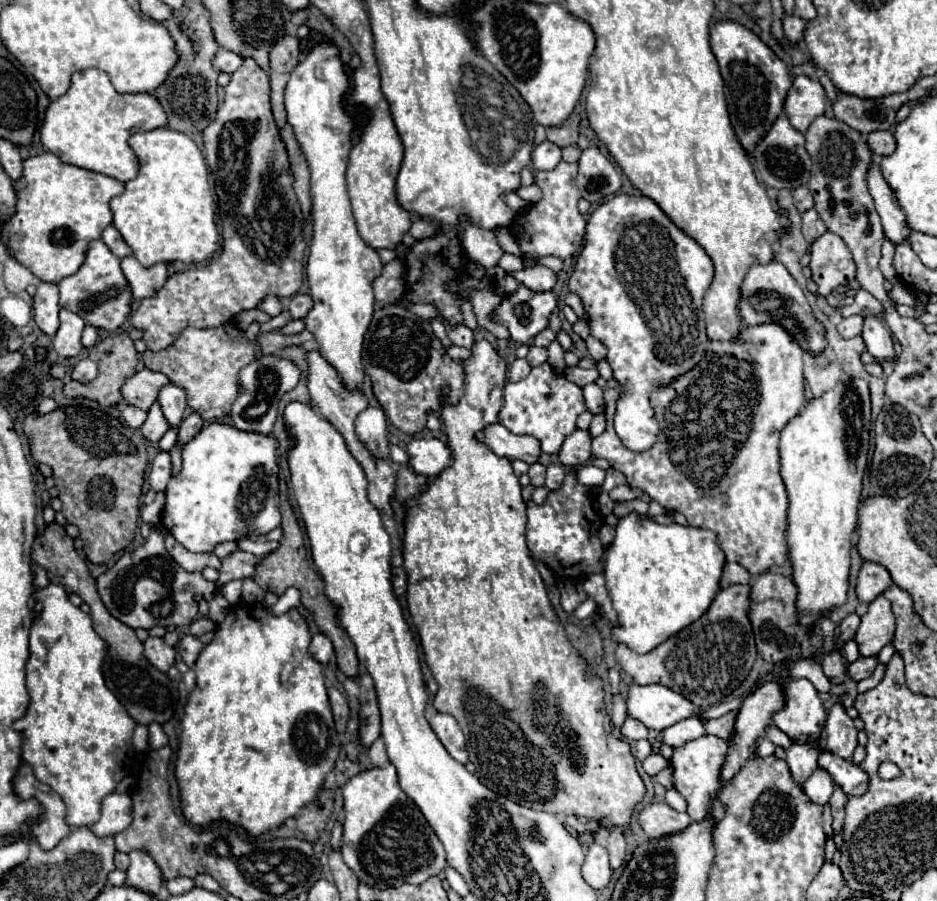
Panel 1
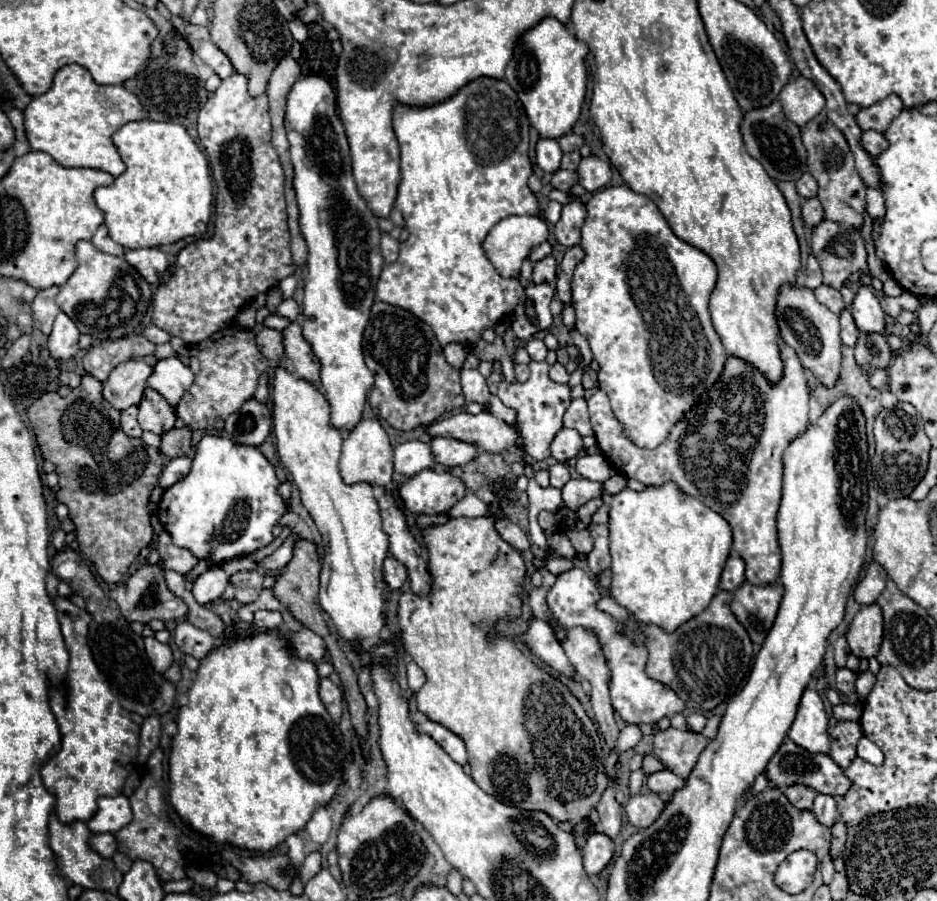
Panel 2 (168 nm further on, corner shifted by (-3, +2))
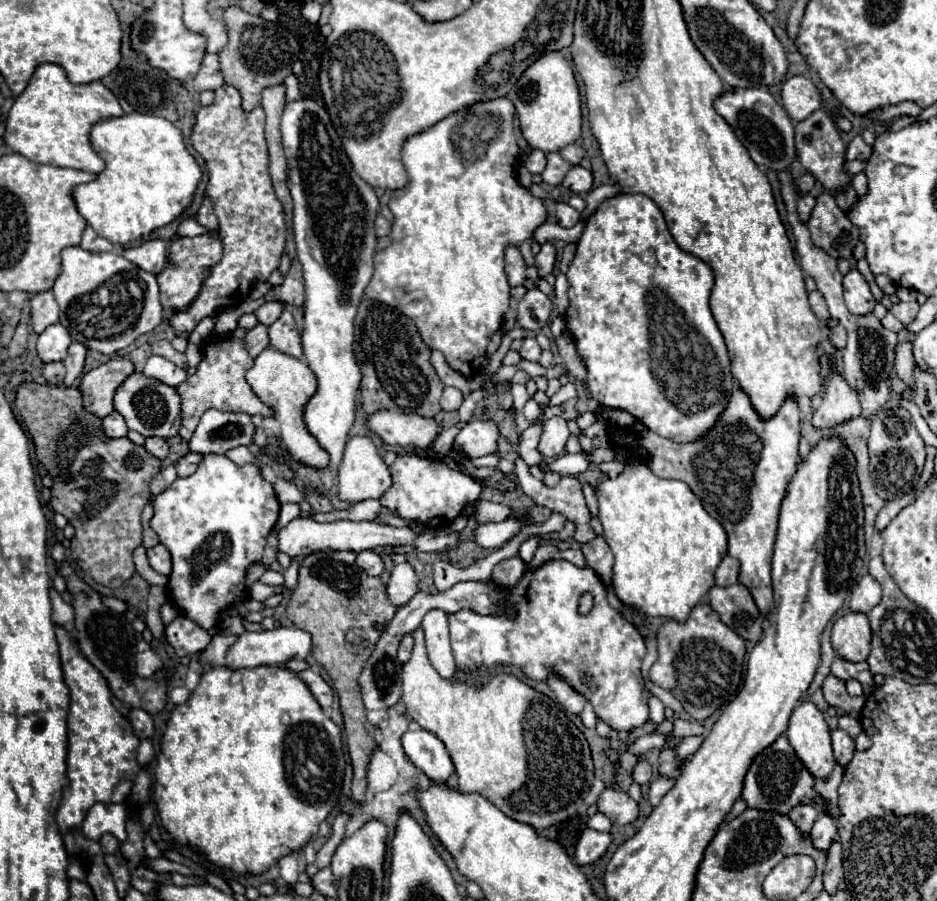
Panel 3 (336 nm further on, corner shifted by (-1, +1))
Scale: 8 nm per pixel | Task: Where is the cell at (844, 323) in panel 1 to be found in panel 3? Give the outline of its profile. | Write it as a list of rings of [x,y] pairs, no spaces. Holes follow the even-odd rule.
[[[836,325],[836,327],[826,327],[828,329],[828,339],[832,343],[834,349],[844,349],[846,347],[846,331],[842,325]]]

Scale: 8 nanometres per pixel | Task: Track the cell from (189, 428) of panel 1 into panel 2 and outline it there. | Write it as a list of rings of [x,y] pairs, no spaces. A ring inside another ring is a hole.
[[[188,426],[174,428],[166,434],[162,434],[162,446],[160,452],[168,458],[176,456],[188,456],[192,450],[192,430]]]

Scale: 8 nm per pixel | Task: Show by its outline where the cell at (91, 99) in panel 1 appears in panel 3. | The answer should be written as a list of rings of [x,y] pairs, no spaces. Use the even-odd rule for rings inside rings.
[[[40,63],[28,81],[28,87],[14,99],[14,105],[6,115],[4,145],[8,145],[14,153],[24,155],[32,163],[100,173],[104,169],[104,161],[90,147],[90,129],[100,119],[120,115],[122,109],[118,99],[100,81],[74,85],[68,81],[62,67],[54,63]]]

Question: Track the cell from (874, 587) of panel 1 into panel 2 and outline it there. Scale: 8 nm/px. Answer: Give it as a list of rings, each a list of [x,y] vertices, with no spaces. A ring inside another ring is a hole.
[[[872,562],[864,574],[864,578],[858,582],[856,590],[854,590],[854,598],[858,604],[874,604],[878,600],[878,596],[882,594],[884,586],[886,586],[886,570],[878,564]]]

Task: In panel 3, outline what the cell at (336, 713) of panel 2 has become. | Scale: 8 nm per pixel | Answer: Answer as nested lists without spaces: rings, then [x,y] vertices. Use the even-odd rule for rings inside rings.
[[[304,669],[300,673],[296,673],[304,683],[306,687],[312,691],[312,695],[316,697],[316,701],[320,703],[322,709],[328,709],[332,705],[332,699],[334,699],[334,693],[330,689],[330,685],[320,677],[318,671],[312,671],[312,669]]]

